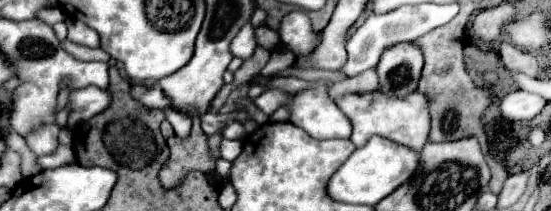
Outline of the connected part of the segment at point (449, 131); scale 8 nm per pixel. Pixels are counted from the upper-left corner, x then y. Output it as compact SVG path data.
M434 28L426 36L418 38L416 44L424 50L424 70L418 84L418 90L428 96L430 102L430 116L432 116L432 130L430 130L430 142L446 142L446 140L460 140L466 136L478 136L484 154L488 158L488 164L492 168L492 180L490 180L490 192L498 194L502 190L502 184L508 176L508 170L504 164L492 160L488 154L488 136L482 124L482 114L488 108L492 100L488 100L488 90L478 88L472 84L466 68L464 68L464 28Z

